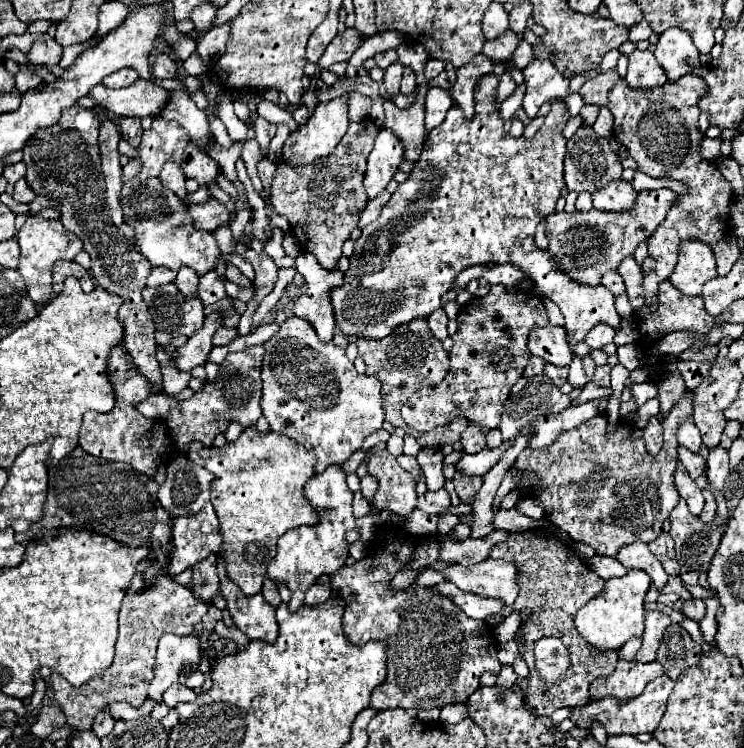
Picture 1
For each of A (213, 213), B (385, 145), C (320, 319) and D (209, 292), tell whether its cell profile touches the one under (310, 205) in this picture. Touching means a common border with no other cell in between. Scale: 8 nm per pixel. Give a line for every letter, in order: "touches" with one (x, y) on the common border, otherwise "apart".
A: apart
B: touches (366, 163)
C: touches (316, 260)
D: apart

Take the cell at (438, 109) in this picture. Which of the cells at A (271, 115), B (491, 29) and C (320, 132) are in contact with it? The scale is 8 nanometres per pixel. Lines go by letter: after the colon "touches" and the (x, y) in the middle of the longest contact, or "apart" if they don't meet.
A: apart
B: apart
C: apart

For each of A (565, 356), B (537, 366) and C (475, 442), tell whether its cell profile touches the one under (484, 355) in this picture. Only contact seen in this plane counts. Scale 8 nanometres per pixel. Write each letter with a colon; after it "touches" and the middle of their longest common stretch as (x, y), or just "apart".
A: touches (528, 335)
B: touches (526, 366)
C: touches (478, 426)

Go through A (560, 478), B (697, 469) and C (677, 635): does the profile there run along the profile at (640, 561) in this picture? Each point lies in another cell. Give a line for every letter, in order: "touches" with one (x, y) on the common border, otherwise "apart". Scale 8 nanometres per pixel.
A: touches (629, 544)
B: apart
C: apart

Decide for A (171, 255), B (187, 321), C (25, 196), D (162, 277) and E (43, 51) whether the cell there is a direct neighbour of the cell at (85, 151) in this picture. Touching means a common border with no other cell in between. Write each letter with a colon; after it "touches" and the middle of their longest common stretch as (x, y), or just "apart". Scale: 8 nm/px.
A: touches (142, 255)
B: touches (148, 308)
C: touches (29, 186)
D: touches (148, 276)
E: apart

